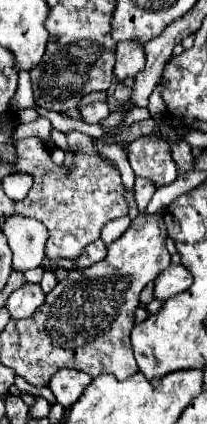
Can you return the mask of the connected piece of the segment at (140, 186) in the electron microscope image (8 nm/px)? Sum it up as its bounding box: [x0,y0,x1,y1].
[135,177,157,213]

